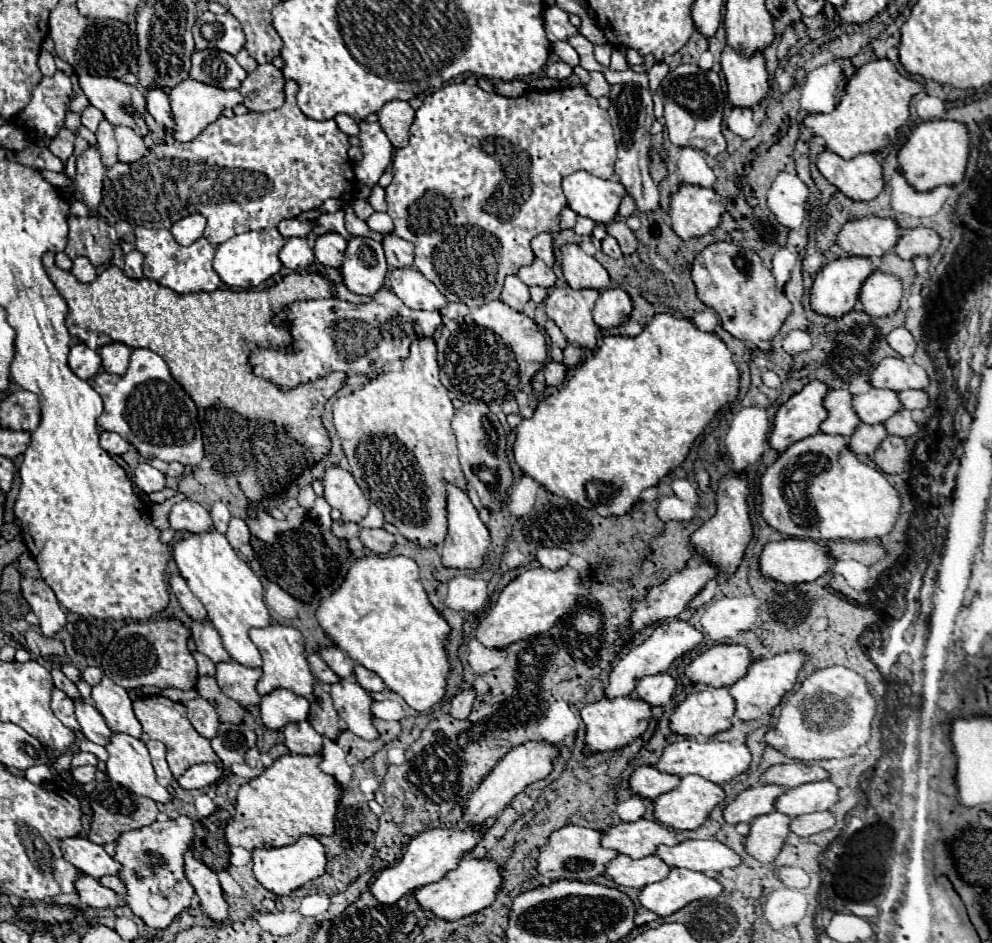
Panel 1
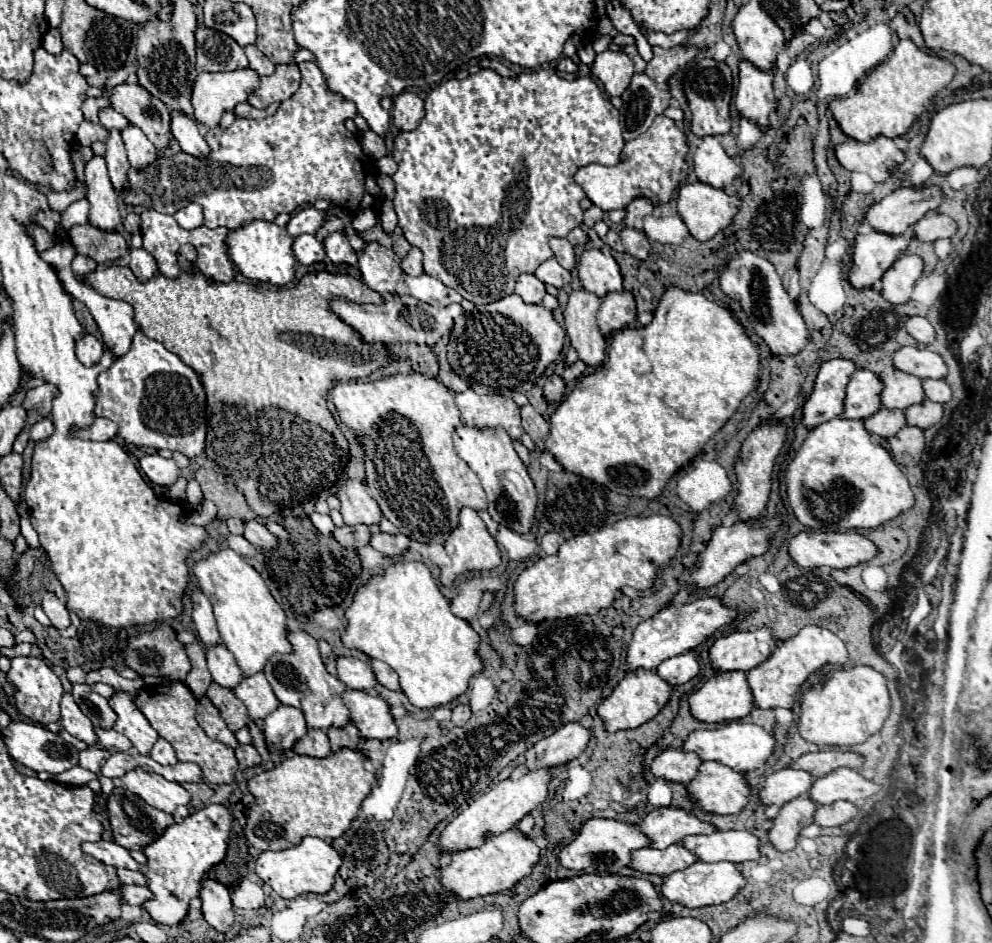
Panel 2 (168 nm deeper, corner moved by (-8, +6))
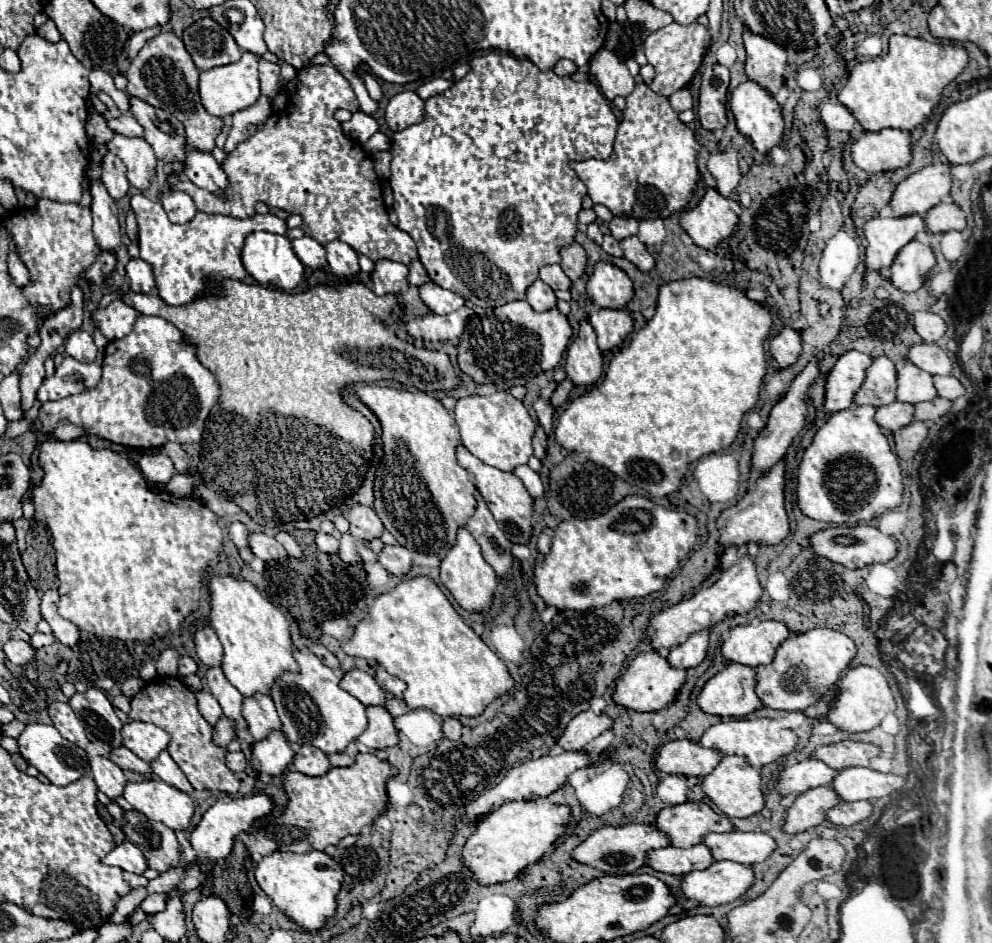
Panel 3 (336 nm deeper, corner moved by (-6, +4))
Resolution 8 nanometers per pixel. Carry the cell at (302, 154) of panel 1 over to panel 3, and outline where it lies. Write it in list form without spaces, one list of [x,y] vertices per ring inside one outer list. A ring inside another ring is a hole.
[[[331,64],[307,66],[297,74],[297,90],[289,98],[287,108],[283,112],[275,112],[273,116],[269,116],[267,122],[259,126],[259,130],[251,138],[239,142],[239,146],[235,146],[235,150],[225,156],[221,168],[229,178],[229,186],[221,194],[203,190],[195,186],[191,180],[183,180],[183,176],[175,172],[167,178],[167,192],[189,194],[199,212],[227,214],[233,218],[251,218],[257,214],[257,202],[265,202],[267,206],[281,208],[291,214],[301,214],[301,228],[305,228],[305,234],[315,238],[323,246],[331,240],[341,240],[347,242],[355,252],[371,258],[373,262],[387,258],[409,264],[413,258],[417,258],[417,246],[407,232],[401,232],[389,222],[389,214],[385,210],[385,202],[381,196],[381,184],[373,170],[373,160],[359,142],[343,134],[341,124],[333,116],[339,108],[345,108],[349,112],[359,110],[351,84]]]

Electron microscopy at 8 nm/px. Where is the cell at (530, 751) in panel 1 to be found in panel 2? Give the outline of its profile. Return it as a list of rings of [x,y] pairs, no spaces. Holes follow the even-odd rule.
[[[569,722],[561,726],[553,736],[539,740],[529,752],[525,752],[525,766],[533,768],[553,768],[567,764],[577,758],[591,740],[591,730],[579,722]]]

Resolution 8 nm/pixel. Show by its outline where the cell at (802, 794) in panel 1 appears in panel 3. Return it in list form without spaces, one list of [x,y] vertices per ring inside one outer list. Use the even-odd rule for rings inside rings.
[[[843,768],[831,782],[831,788],[839,794],[839,800],[877,800],[903,788],[905,778],[895,774],[881,774],[869,768]]]

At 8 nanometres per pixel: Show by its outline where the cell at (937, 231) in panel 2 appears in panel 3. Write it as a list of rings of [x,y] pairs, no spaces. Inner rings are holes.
[[[937,204],[923,216],[923,220],[925,220],[927,232],[933,232],[933,234],[963,230],[967,226],[965,214],[955,204]]]

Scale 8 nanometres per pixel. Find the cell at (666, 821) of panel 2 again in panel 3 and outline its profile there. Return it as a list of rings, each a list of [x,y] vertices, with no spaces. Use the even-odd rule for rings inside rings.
[[[685,802],[663,808],[657,814],[655,828],[667,834],[673,846],[689,848],[699,844],[707,832],[731,832],[733,824],[703,802]]]

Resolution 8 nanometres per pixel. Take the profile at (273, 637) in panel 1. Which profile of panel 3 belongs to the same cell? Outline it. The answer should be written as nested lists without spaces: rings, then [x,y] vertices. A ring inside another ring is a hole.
[[[295,650],[295,660],[299,664],[299,672],[281,674],[275,680],[275,686],[271,686],[271,698],[277,706],[287,738],[299,746],[313,744],[325,754],[343,752],[345,746],[357,740],[367,728],[365,706],[355,696],[339,688],[339,678],[335,672],[327,668],[315,654],[307,650]]]

